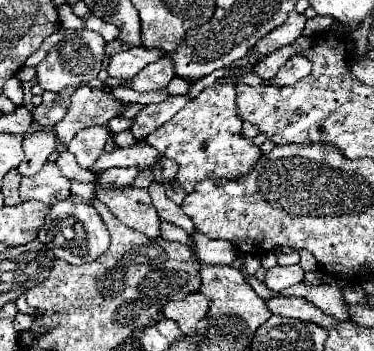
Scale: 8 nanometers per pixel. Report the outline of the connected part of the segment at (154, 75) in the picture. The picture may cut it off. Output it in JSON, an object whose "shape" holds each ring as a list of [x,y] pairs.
{"shape":[[[162,55],[158,61],[148,63],[132,81],[118,81],[108,77],[106,87],[116,87],[116,85],[128,85],[134,91],[154,91],[154,89],[164,89],[170,79],[174,77],[174,59],[170,59],[170,55]]]}

